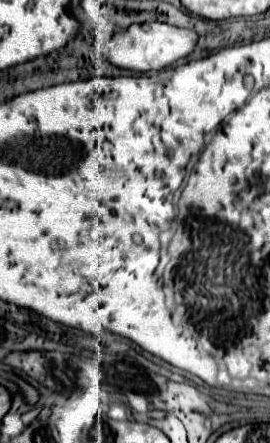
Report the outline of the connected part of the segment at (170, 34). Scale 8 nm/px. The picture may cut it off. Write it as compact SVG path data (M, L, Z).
M144 22L144 24L130 24L122 32L114 32L104 42L104 58L118 68L134 70L134 72L154 72L170 66L172 62L186 58L196 48L198 34L192 30L176 28L164 22Z

